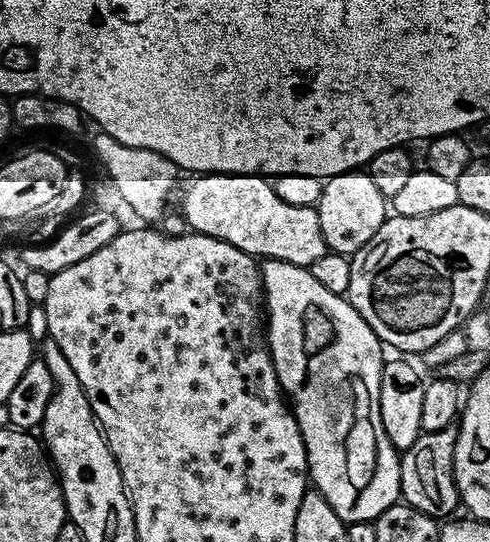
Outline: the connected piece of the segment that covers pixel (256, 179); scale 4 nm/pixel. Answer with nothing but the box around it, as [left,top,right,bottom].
[181,173,327,269]

